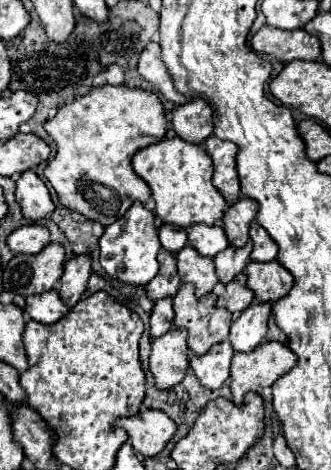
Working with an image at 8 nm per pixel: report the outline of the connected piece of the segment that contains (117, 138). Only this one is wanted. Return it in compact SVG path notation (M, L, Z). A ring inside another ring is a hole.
M100 85L74 103L60 107L58 113L44 123L44 129L56 143L56 157L48 163L44 175L56 189L58 199L64 207L74 209L86 219L98 221L106 227L120 219L134 201L140 201L144 205L150 199L150 187L134 173L132 157L136 151L140 151L140 147L154 145L166 135L168 121L164 117L164 107L154 93L130 89L126 85Z

